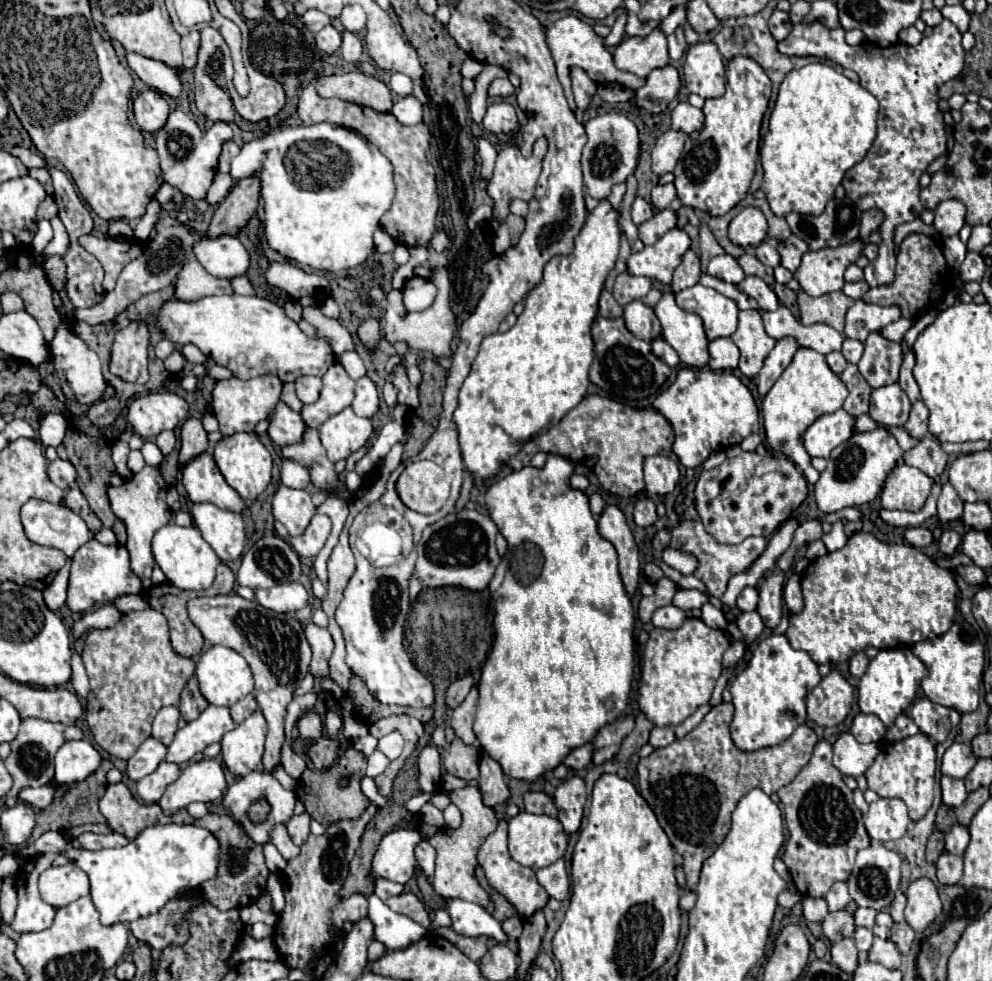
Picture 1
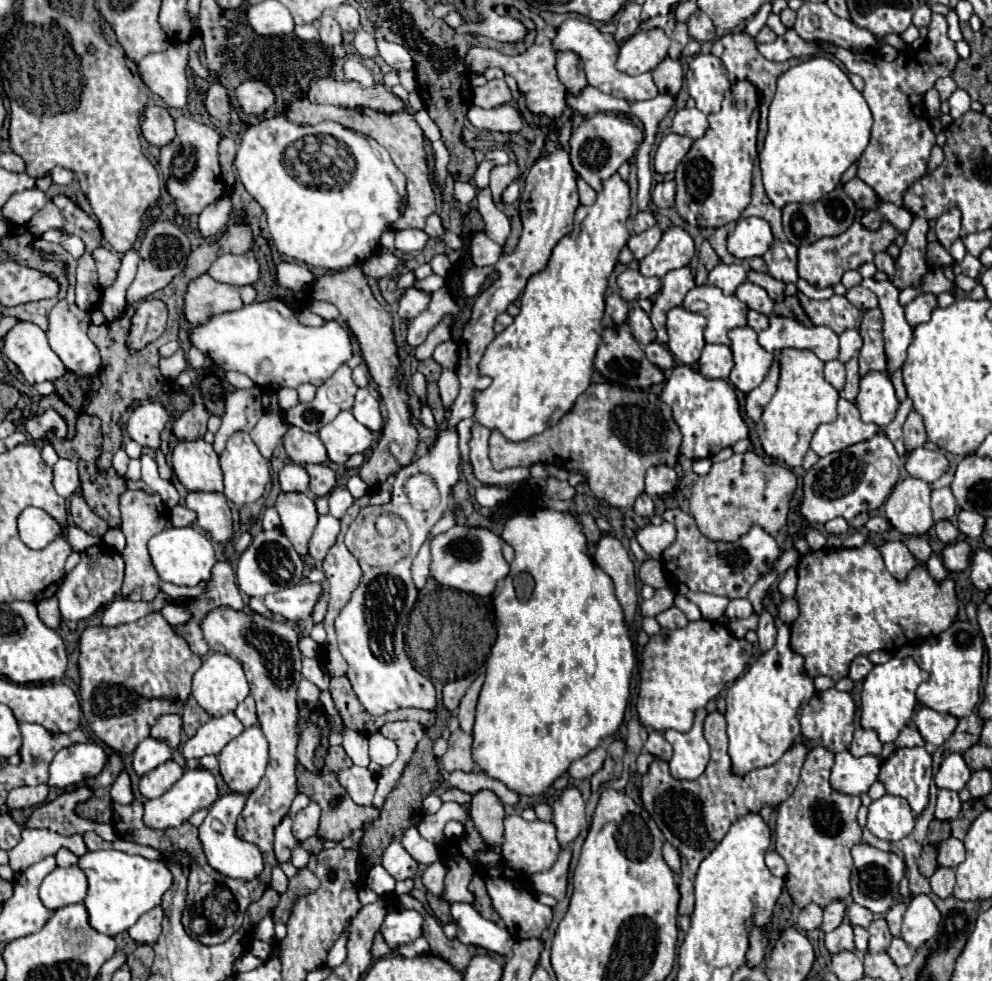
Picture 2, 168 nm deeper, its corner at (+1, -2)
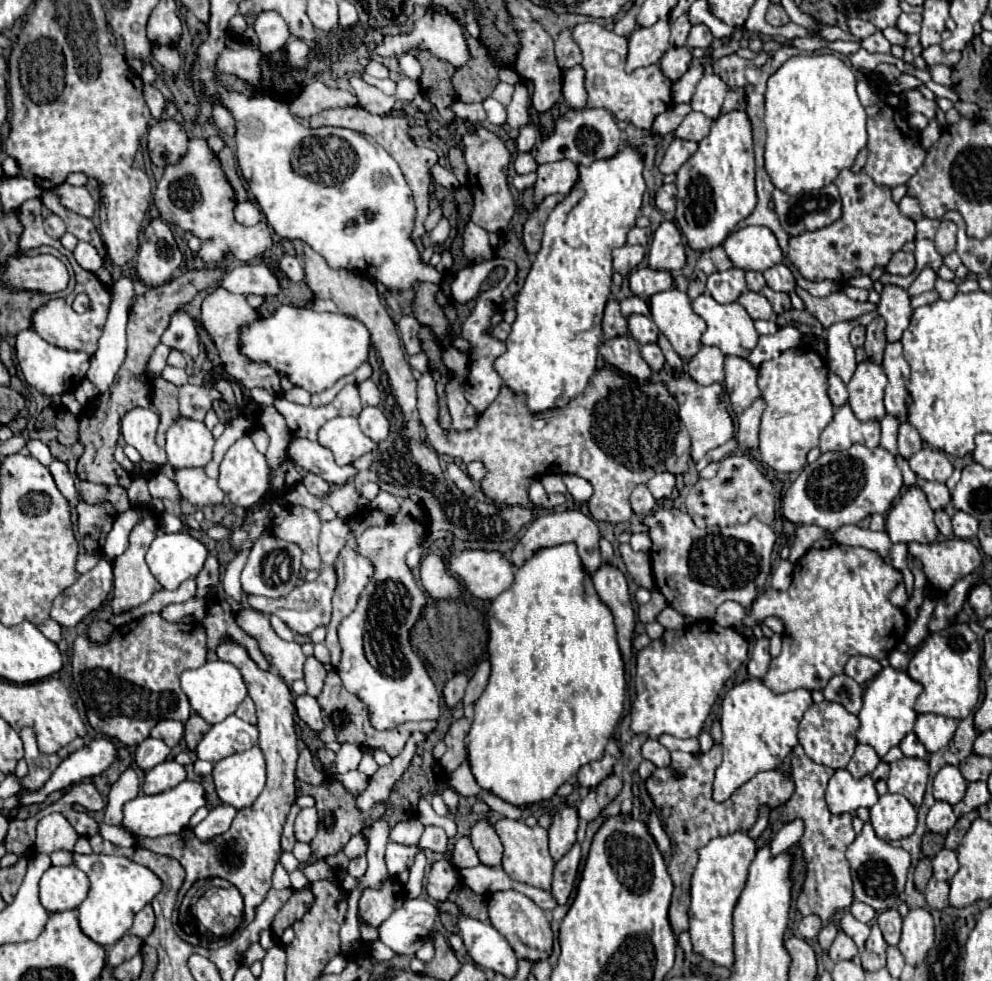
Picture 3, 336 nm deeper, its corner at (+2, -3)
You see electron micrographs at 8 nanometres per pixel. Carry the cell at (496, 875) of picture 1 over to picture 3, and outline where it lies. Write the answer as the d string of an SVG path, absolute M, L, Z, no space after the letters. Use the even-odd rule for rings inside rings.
M513 889L491 893L489 919L491 919L493 927L513 945L513 949L517 951L517 957L527 957L531 961L539 961L543 957L549 957L551 947L553 947L553 931L547 921L547 915L541 907L537 907L523 893L517 893ZM529 949L533 949L533 951L529 951Z

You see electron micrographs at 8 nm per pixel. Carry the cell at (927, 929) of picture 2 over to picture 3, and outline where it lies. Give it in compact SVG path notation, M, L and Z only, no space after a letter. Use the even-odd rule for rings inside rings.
M911 909L903 919L903 933L897 945L905 961L911 965L921 963L933 947L933 939L935 923L931 913L927 909Z

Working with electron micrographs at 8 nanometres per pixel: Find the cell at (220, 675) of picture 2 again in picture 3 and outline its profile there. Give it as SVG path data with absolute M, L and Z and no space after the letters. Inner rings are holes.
M221 659L207 661L199 669L185 671L181 675L181 689L189 697L191 709L195 713L199 713L211 725L223 721L231 713L235 713L237 705L247 697L247 687L245 687L245 681L239 673L239 669L233 663L227 663L227 661L221 661Z

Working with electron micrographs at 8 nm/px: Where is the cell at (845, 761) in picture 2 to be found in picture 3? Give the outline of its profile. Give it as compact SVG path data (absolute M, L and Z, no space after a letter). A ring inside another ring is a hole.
M837 769L827 785L831 813L855 813L857 807L871 807L879 799L871 775L855 779L847 769Z

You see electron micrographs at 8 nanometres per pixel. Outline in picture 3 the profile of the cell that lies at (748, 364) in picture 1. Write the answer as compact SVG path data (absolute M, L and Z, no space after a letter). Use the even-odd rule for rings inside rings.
M725 357L725 389L735 413L747 409L759 395L759 369L745 357Z

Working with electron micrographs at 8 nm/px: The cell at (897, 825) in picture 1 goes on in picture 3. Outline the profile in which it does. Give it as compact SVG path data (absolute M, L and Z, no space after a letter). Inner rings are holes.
M885 793L871 807L871 825L877 837L885 841L899 841L915 831L917 813L903 795Z

